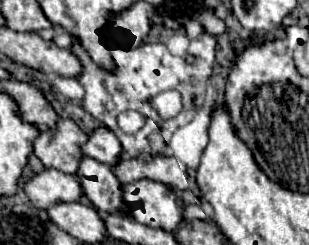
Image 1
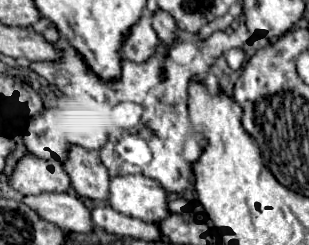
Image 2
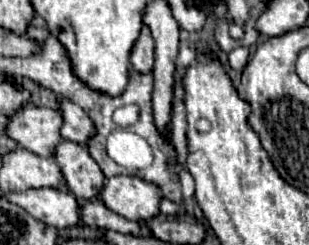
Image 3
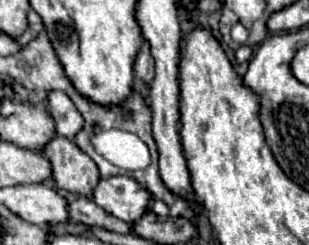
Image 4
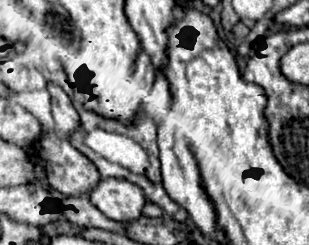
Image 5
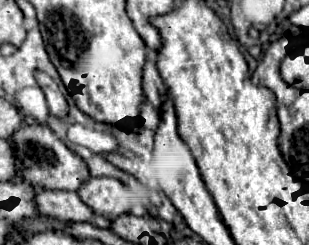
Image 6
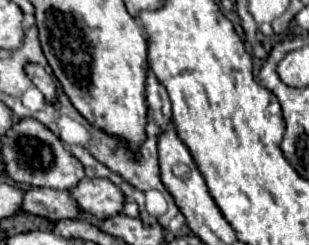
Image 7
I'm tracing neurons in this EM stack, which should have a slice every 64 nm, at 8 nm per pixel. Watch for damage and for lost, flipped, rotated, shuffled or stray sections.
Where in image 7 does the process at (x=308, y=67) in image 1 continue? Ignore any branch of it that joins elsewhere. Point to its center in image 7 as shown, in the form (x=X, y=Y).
(x=307, y=66)

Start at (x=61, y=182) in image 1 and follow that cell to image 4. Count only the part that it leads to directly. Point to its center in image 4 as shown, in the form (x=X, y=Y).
(x=13, y=166)

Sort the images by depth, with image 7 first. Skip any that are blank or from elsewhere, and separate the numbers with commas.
7, 6, 5, 4, 3, 2, 1

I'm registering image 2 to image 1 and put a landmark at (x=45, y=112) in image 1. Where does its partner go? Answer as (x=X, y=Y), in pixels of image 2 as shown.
(x=41, y=106)

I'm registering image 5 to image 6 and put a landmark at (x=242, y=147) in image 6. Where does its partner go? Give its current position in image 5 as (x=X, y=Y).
(x=237, y=145)

